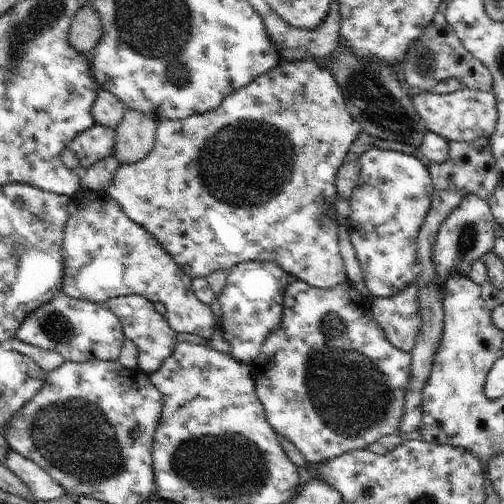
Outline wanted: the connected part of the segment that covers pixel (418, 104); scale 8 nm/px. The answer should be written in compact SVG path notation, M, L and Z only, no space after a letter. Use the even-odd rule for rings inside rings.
M462 86L453 93L446 94L423 91L411 99L426 128L449 142L469 143L480 137L489 139L496 130L498 100L493 90L481 91Z

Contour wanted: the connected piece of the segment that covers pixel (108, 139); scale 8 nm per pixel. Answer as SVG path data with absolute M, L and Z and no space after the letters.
M94 123L94 126L88 128L76 136L68 147L72 149L78 162L80 162L80 171L90 168L102 158L108 158L115 153L115 129L104 128Z

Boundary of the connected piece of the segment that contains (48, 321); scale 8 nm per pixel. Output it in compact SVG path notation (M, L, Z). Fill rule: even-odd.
M63 293L37 308L34 314L28 315L16 331L15 338L17 344L56 350L58 354L64 355L66 361L77 363L89 360L117 361L126 339L120 320L105 305L70 298Z

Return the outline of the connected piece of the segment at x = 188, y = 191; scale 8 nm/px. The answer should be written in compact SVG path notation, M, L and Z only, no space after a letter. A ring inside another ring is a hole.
M312 58L281 62L270 72L256 77L250 84L236 90L230 96L226 96L218 108L189 116L184 120L164 119L159 121L153 150L140 162L120 164L120 168L114 174L114 180L108 184L108 188L104 188L104 191L120 204L120 208L130 220L142 224L158 240L158 244L172 256L180 268L184 268L184 272L191 279L200 276L206 278L218 270L230 271L241 262L274 262L282 270L307 282L310 286L328 290L328 288L336 288L336 285L348 280L344 261L342 261L340 249L338 249L340 222L337 220L338 212L336 212L335 206L338 198L335 180L340 167L344 164L344 157L348 154L348 149L361 131L362 126L350 116L346 108L340 86L336 84L336 80L332 78L332 74L325 67L321 67Z

